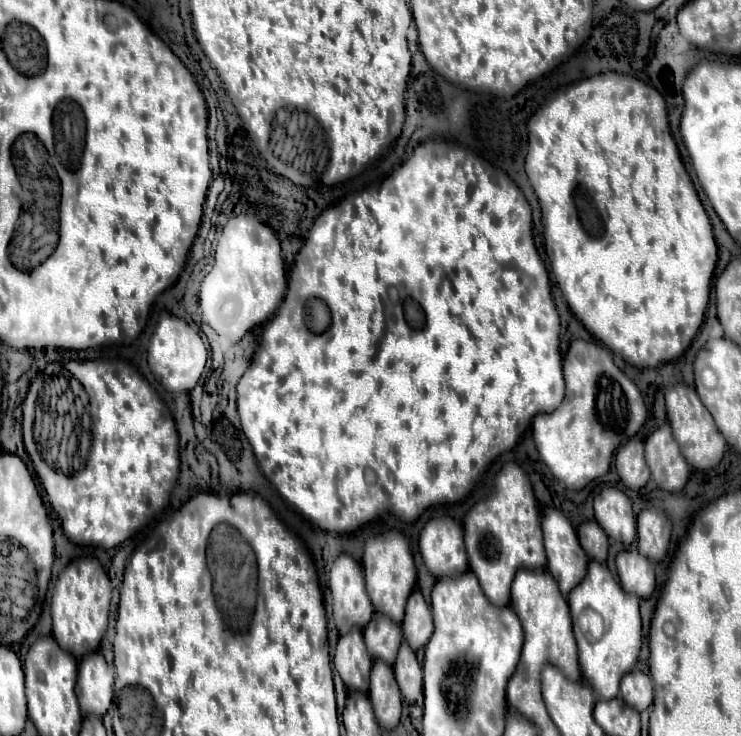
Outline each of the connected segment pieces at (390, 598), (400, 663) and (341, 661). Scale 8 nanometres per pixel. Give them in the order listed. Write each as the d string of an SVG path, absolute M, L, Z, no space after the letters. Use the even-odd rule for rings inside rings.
M389 529L385 533L369 537L365 541L365 551L363 551L363 569L365 569L367 591L375 609L385 613L391 621L401 623L405 601L411 595L417 581L417 569L415 569L409 539L397 529Z
M405 641L401 643L401 649L399 649L393 669L395 669L397 683L401 687L403 699L411 701L411 703L417 701L421 687L423 687L423 669L417 661L415 651L409 647L409 643L405 643Z
M353 627L349 635L341 635L335 651L335 669L339 671L349 691L369 689L369 671L373 659L367 653L365 641L361 639L361 627Z

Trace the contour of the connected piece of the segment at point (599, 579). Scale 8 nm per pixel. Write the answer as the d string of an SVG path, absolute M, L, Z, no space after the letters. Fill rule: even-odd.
M591 559L587 563L585 577L569 593L569 607L571 607L571 619L573 619L577 651L579 651L579 667L583 677L587 679L587 683L591 683L599 699L617 697L621 677L633 669L641 651L643 633L641 633L641 617L639 617L639 599L635 595L629 595L621 587L621 583L609 571L607 563ZM585 609L593 609L605 621L605 633L595 641L589 641L577 623L579 615Z

